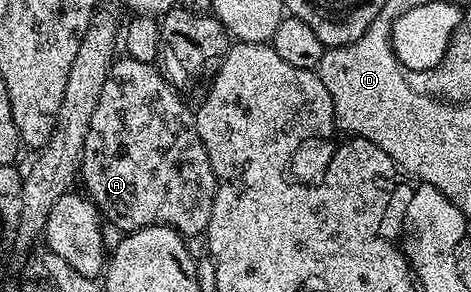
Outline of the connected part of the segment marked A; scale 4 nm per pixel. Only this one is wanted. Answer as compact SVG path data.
M118 57L110 66L108 81L104 81L104 90L100 93L99 103L96 104L96 113L92 113L92 125L88 125L88 137L84 141L80 164L80 183L86 186L84 191L88 198L98 206L98 214L109 226L111 223L118 230L118 233L139 231L145 227L171 227L183 237L201 236L205 232L208 221L212 217L214 174L212 173L212 165L208 161L208 153L200 141L198 130L194 124L195 112L186 103L189 102L178 94L178 90L162 76L161 70L155 64L136 61L129 57Z

